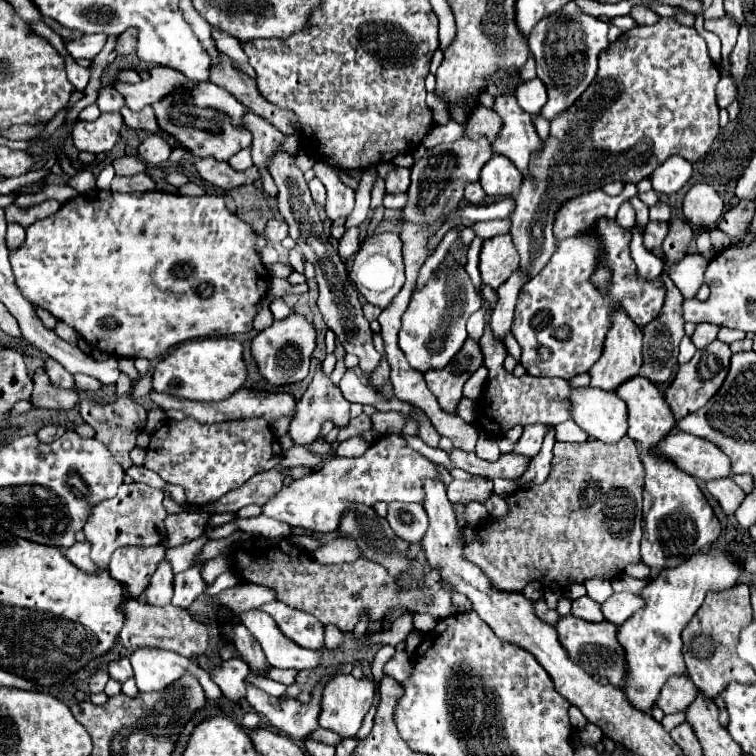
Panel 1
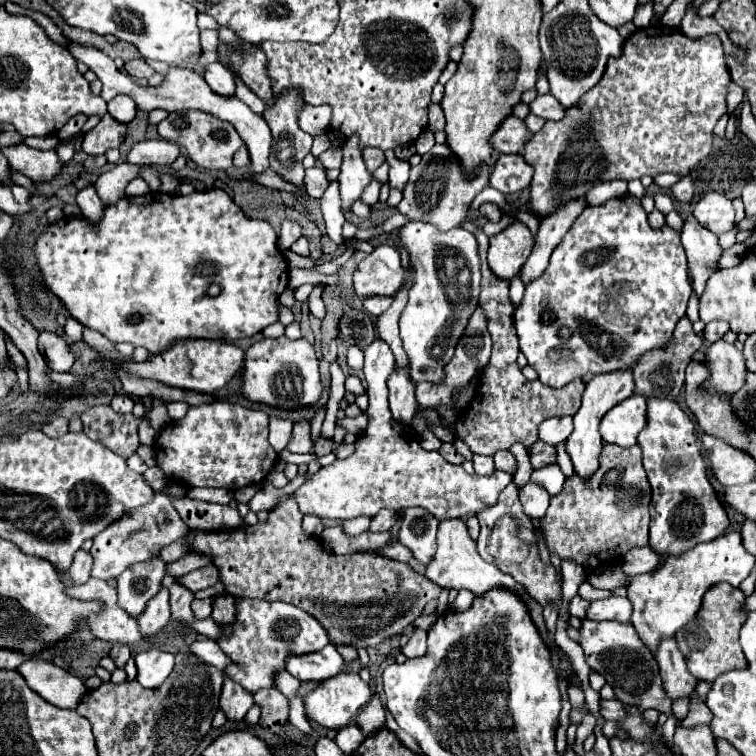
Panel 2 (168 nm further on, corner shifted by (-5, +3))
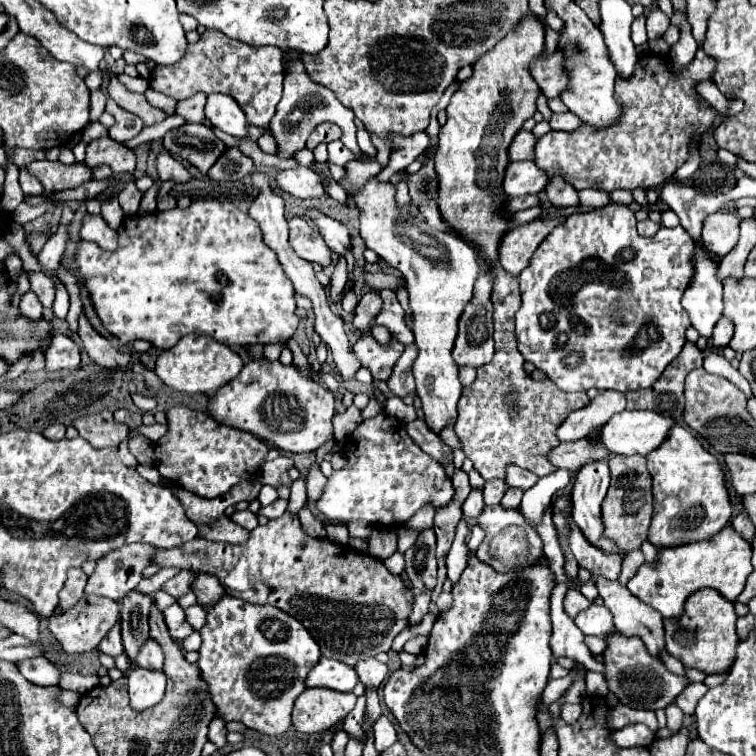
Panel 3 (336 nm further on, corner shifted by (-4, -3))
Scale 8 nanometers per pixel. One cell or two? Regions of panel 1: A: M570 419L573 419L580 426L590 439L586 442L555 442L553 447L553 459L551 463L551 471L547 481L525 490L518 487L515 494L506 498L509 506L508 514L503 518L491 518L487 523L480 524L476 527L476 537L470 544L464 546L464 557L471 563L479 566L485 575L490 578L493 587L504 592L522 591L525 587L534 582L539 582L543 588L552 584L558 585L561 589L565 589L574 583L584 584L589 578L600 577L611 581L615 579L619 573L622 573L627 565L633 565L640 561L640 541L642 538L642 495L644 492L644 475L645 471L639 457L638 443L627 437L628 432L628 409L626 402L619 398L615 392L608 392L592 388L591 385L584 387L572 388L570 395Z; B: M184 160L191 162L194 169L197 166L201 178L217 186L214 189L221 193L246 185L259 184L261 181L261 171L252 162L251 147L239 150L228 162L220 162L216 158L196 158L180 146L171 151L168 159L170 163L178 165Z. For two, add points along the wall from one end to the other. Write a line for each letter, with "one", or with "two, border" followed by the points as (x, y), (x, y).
A: two, border (626, 435), (615, 443), (606, 443), (594, 438), (590, 439)
B: two, border (227, 163), (237, 170), (244, 170), (251, 165), (253, 166)

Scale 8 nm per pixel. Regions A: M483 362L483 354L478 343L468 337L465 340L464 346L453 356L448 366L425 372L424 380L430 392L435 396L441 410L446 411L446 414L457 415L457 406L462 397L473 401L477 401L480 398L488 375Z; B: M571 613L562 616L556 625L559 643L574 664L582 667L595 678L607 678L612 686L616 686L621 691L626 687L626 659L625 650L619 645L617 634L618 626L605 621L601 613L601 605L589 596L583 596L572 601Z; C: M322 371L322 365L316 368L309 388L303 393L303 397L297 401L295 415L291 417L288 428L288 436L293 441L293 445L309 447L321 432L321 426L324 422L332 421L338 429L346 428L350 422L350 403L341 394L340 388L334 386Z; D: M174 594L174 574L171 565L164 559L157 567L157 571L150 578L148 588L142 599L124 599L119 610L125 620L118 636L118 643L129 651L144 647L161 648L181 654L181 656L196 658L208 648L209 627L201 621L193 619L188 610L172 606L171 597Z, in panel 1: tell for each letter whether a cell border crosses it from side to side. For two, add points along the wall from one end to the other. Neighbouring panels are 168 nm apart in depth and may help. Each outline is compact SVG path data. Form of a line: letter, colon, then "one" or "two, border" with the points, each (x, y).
A: two, border (482, 365), (466, 380), (461, 390), (462, 396)
B: two, border (570, 614), (586, 621), (604, 621)
C: one
D: two, border (141, 600), (158, 606), (170, 603)

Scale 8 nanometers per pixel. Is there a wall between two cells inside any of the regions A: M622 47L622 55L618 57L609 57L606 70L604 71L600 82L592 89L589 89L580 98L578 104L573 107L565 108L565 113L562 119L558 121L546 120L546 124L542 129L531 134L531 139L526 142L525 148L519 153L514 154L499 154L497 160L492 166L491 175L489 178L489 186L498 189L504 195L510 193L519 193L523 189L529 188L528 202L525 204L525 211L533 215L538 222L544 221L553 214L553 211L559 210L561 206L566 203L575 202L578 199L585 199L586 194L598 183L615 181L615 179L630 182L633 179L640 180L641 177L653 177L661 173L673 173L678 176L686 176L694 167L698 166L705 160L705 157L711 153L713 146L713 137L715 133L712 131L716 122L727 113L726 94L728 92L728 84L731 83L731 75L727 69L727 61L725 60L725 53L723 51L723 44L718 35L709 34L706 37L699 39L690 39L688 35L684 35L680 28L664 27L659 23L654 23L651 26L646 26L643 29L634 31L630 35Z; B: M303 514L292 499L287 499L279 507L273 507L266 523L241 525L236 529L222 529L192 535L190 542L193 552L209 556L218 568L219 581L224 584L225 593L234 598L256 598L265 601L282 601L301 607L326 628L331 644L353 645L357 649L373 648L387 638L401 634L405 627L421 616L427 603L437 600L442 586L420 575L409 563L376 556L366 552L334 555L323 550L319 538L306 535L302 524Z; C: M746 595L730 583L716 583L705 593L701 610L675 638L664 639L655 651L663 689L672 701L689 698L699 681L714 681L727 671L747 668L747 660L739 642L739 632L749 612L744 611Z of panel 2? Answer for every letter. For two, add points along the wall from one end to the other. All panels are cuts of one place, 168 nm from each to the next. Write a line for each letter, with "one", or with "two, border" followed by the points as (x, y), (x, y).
A: two, border (522, 151), (525, 162), (533, 170), (529, 187)
B: one
C: two, border (675, 638), (678, 649), (685, 660), (686, 669), (698, 681)

